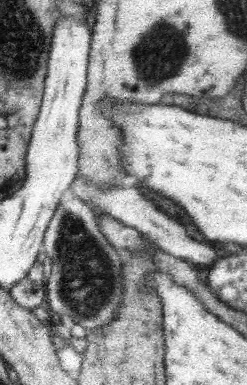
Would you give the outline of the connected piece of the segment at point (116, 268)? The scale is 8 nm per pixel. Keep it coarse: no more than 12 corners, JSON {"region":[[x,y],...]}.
{"region":[[69,190],[46,235],[47,307],[87,331],[127,298],[125,255]]}

